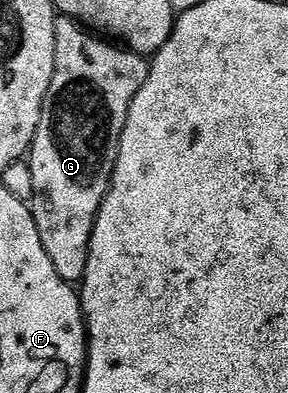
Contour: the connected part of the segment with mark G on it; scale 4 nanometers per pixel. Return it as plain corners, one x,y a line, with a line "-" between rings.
60,16
56,20
55,70
49,83
49,91
45,95
41,123
29,150
35,192
29,204
37,223
37,232
41,234
45,255
49,255
57,275
61,275
65,282
79,283
83,280
95,219
99,214
103,196
111,185
111,170
115,164
119,136
127,118
127,111
147,78
148,68
149,61
146,56
133,53
126,47
120,47
88,31
70,17

